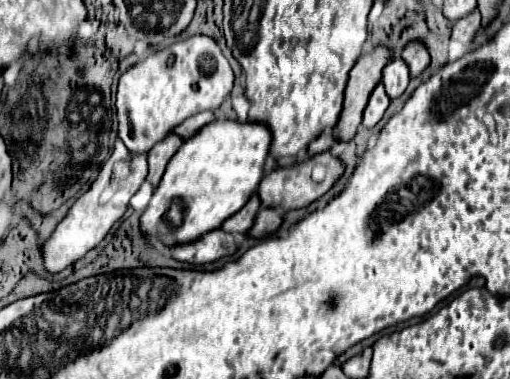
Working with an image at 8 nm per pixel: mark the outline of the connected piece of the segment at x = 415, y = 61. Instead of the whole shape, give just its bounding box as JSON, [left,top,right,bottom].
[401,41,431,77]

